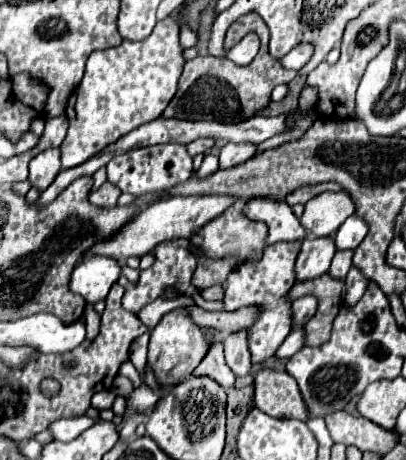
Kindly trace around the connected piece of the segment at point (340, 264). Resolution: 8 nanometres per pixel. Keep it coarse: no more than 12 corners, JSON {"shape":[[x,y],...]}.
{"shape":[[336,252],[328,274],[336,280],[346,280],[352,268],[352,252]]}

